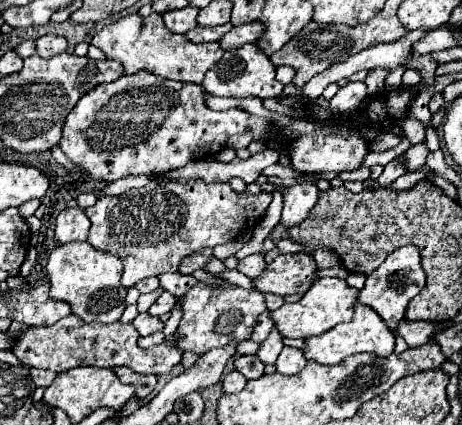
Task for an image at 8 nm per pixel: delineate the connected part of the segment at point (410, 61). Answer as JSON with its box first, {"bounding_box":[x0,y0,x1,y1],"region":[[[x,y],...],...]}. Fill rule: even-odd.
{"bounding_box":[405,55,437,89],"region":[[[409,55],[405,61],[405,69],[417,69],[421,73],[421,79],[425,81],[425,89],[429,89],[435,83],[435,69],[437,61],[429,55]]]}

